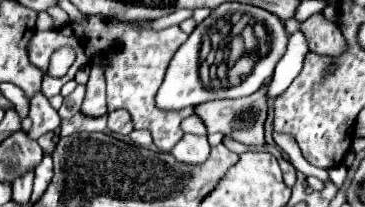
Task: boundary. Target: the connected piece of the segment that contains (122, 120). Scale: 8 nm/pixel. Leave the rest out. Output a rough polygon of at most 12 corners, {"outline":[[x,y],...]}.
{"outline":[[126,110],[108,114],[108,128],[118,134],[132,132]]}

